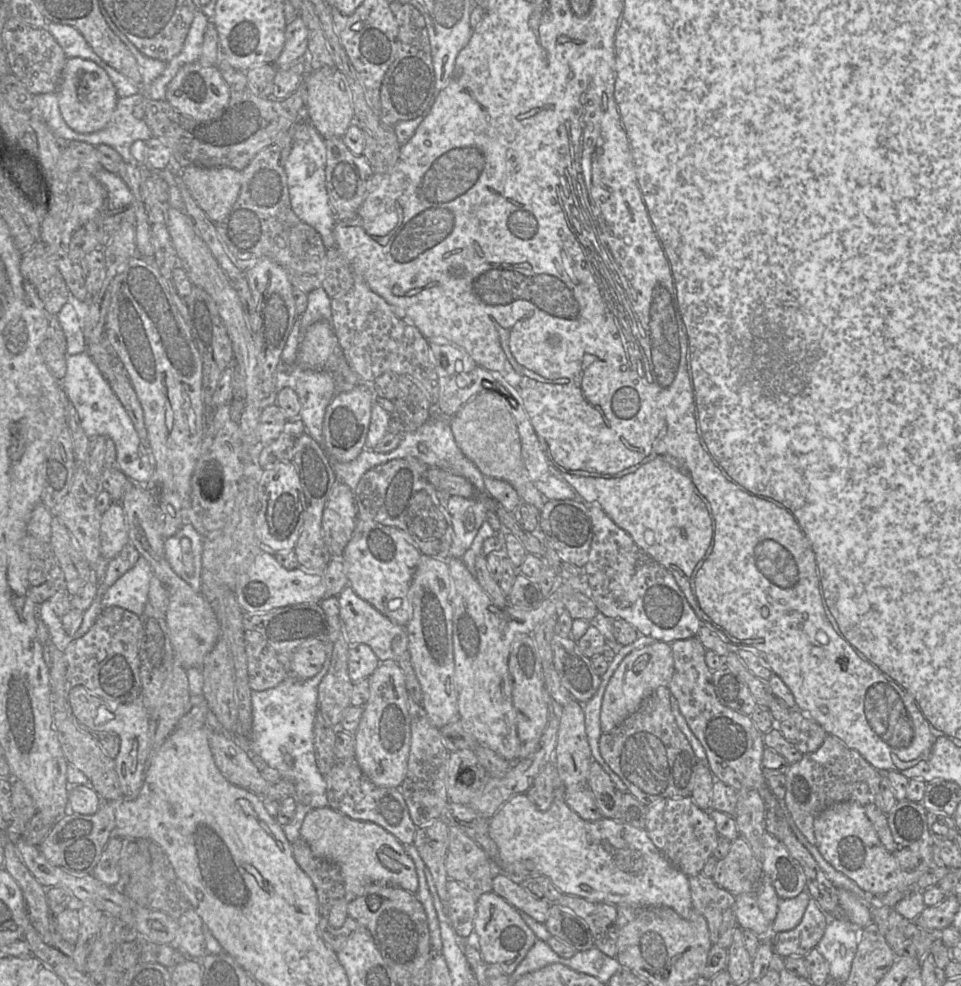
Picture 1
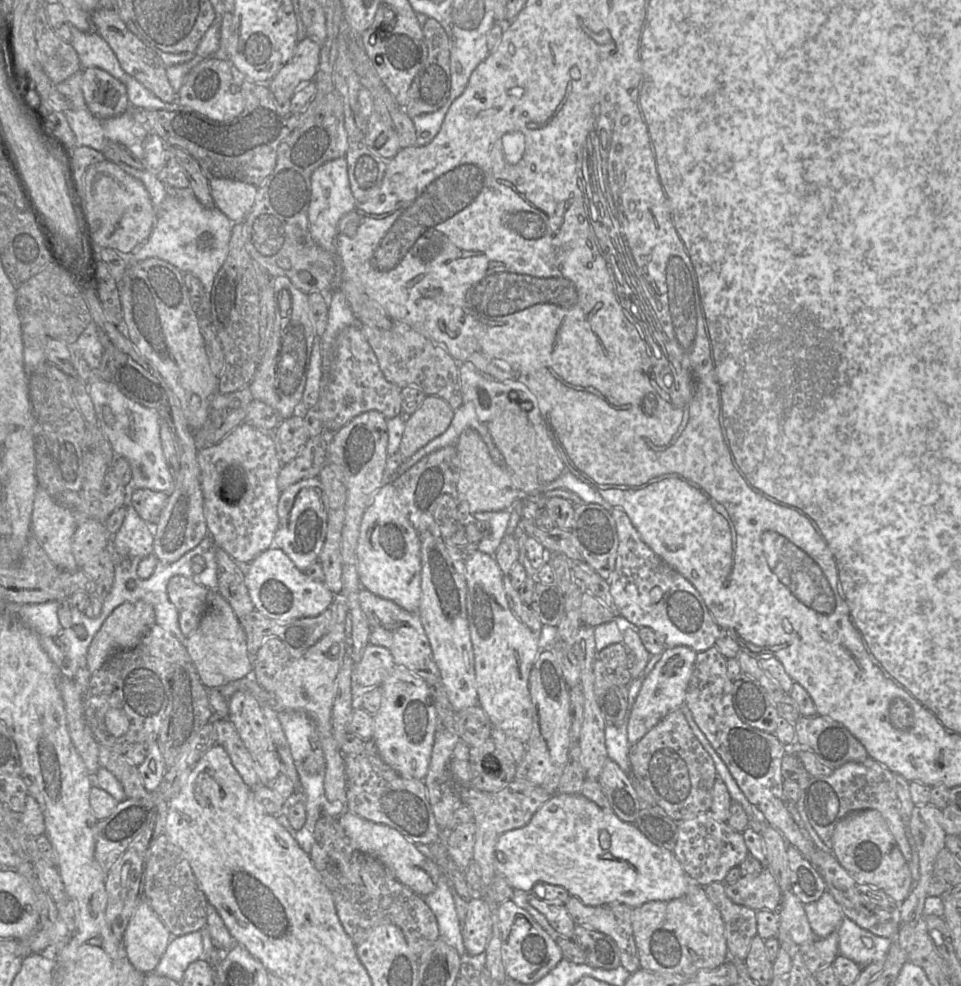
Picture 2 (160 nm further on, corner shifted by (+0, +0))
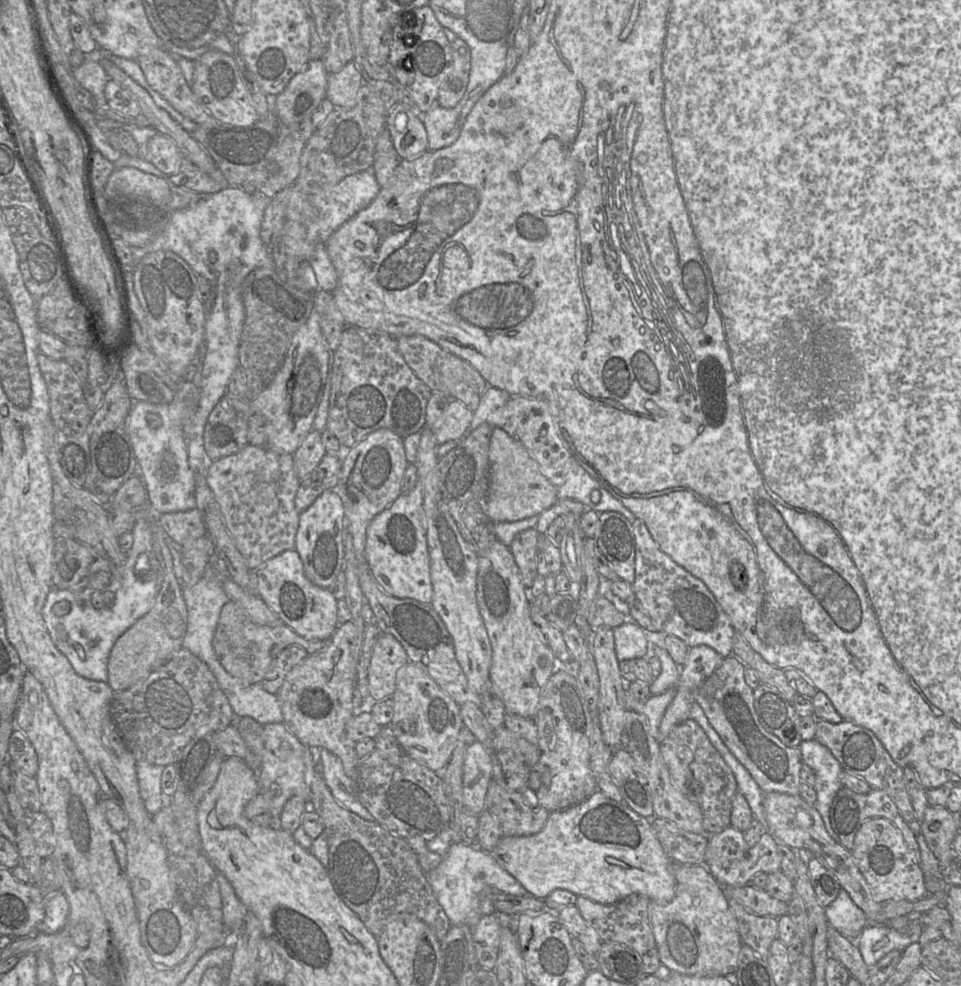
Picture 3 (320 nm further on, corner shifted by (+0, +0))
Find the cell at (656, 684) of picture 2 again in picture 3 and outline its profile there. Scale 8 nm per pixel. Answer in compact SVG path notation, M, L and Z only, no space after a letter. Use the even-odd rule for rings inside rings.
M706 645L690 648L686 662L681 665L680 677L674 688L674 698L660 722L658 741L661 742L673 727L690 718L690 709L697 688L712 675L723 659Z

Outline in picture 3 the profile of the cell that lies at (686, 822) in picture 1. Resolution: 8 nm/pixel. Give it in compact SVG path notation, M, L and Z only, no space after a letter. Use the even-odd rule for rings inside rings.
M732 825L719 833L706 834L708 843L705 852L703 867L724 886L749 885L754 875L758 873L776 873L781 871L781 856L779 853L779 841L768 832L765 832L754 846L748 846L744 832Z

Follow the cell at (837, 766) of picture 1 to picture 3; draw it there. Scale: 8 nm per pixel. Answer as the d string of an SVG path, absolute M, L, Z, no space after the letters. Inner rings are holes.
M842 787L833 798L828 812L828 823L825 826L834 840L850 850L856 833L863 822L878 817L888 819L901 831L907 846L915 856L915 860L920 863L920 848L916 840L916 834L900 815L894 801L884 791L871 789L868 793L857 793L849 788Z

